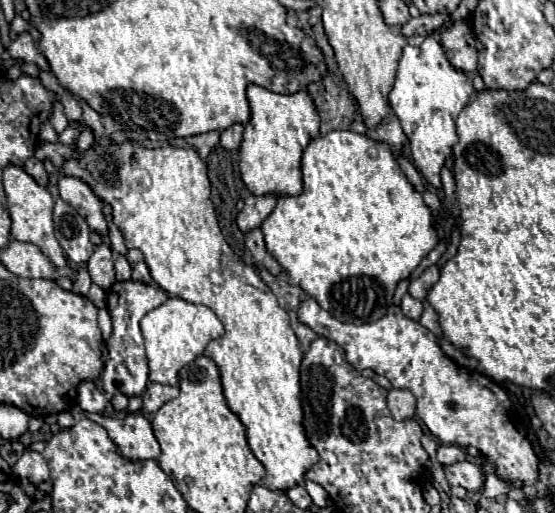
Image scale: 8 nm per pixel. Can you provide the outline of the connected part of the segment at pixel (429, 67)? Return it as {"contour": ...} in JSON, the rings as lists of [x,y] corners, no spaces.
{"contour":[[[426,37],[418,47],[406,45],[398,63],[394,87],[390,91],[390,105],[398,115],[406,137],[410,139],[412,159],[424,179],[436,189],[440,183],[440,169],[452,155],[452,145],[458,141],[456,117],[474,95],[472,77],[454,69],[444,55],[442,45],[434,37]]]}

